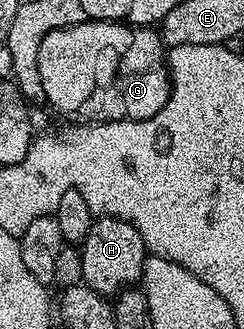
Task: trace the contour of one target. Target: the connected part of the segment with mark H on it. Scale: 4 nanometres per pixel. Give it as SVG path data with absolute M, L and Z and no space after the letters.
M101 216L93 219L90 234L86 234L79 249L82 254L83 283L89 284L94 291L99 292L105 298L115 297L117 292L135 285L143 277L146 249L136 227L127 224L124 220L119 220L113 216Z

